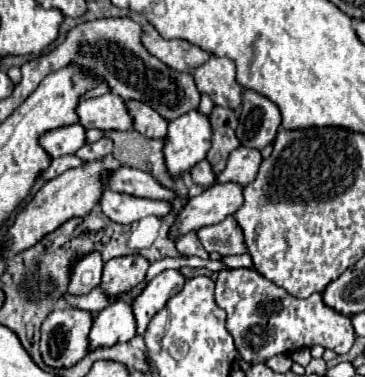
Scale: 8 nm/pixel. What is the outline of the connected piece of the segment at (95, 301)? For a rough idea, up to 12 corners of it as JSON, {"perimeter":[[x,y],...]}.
{"perimeter":[[100,287],[84,297],[66,295],[72,307],[102,311],[110,299]]}

